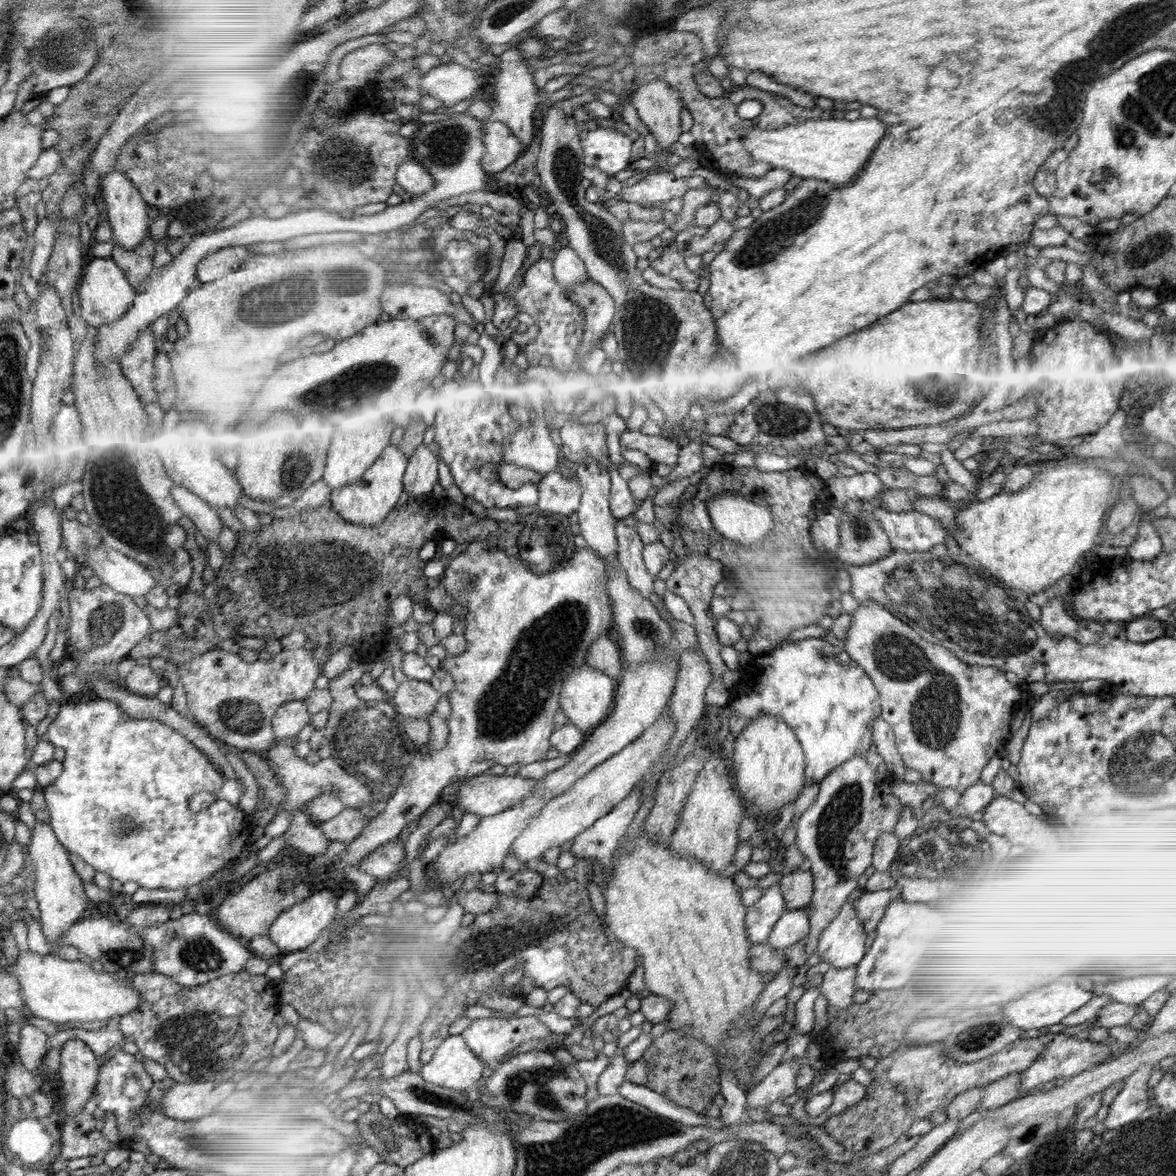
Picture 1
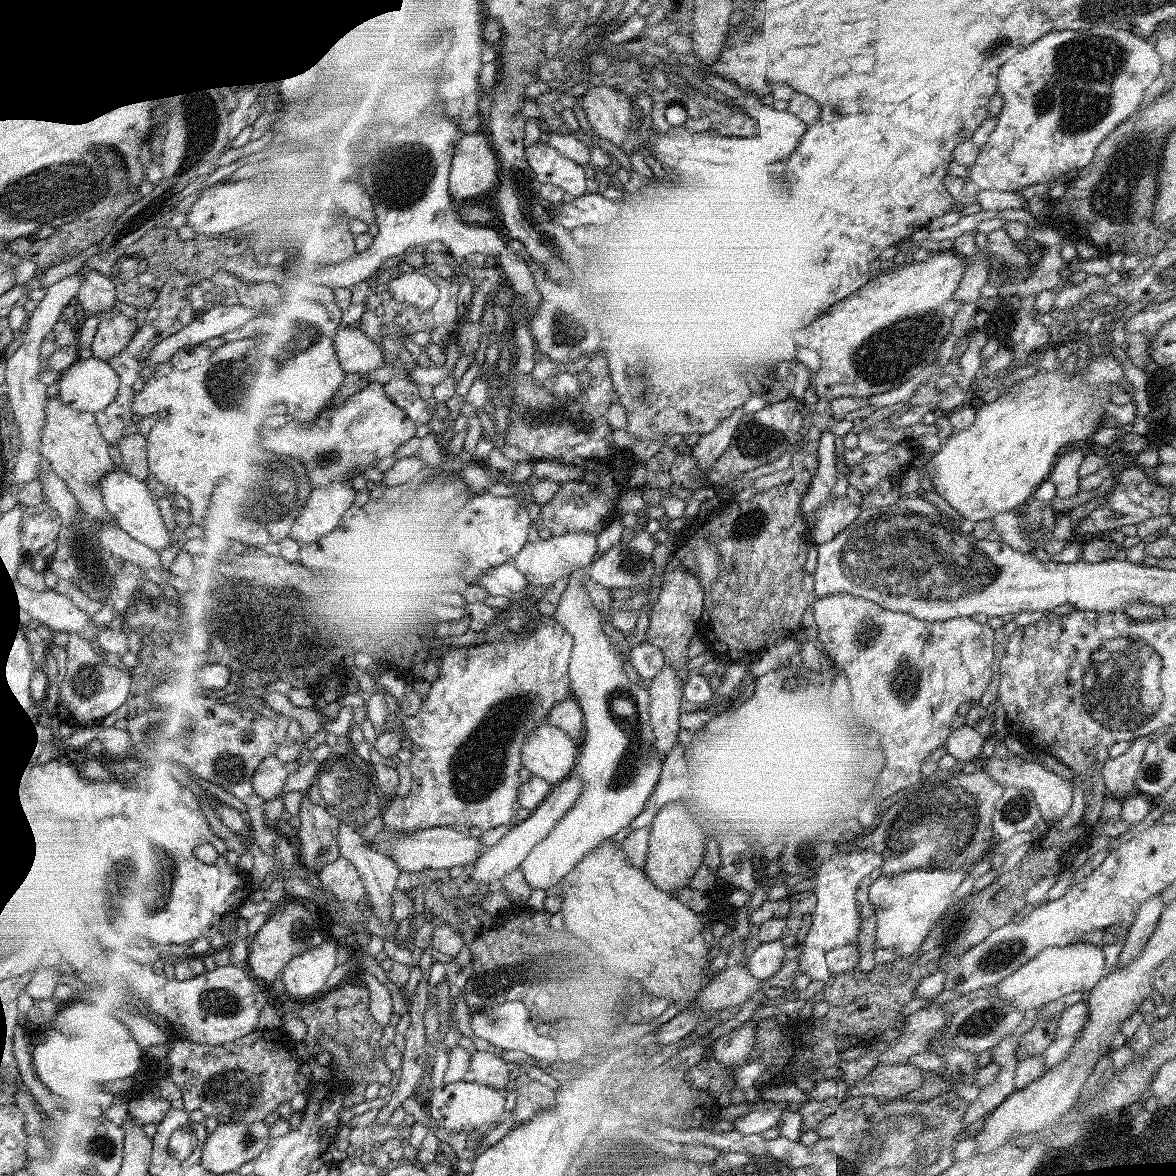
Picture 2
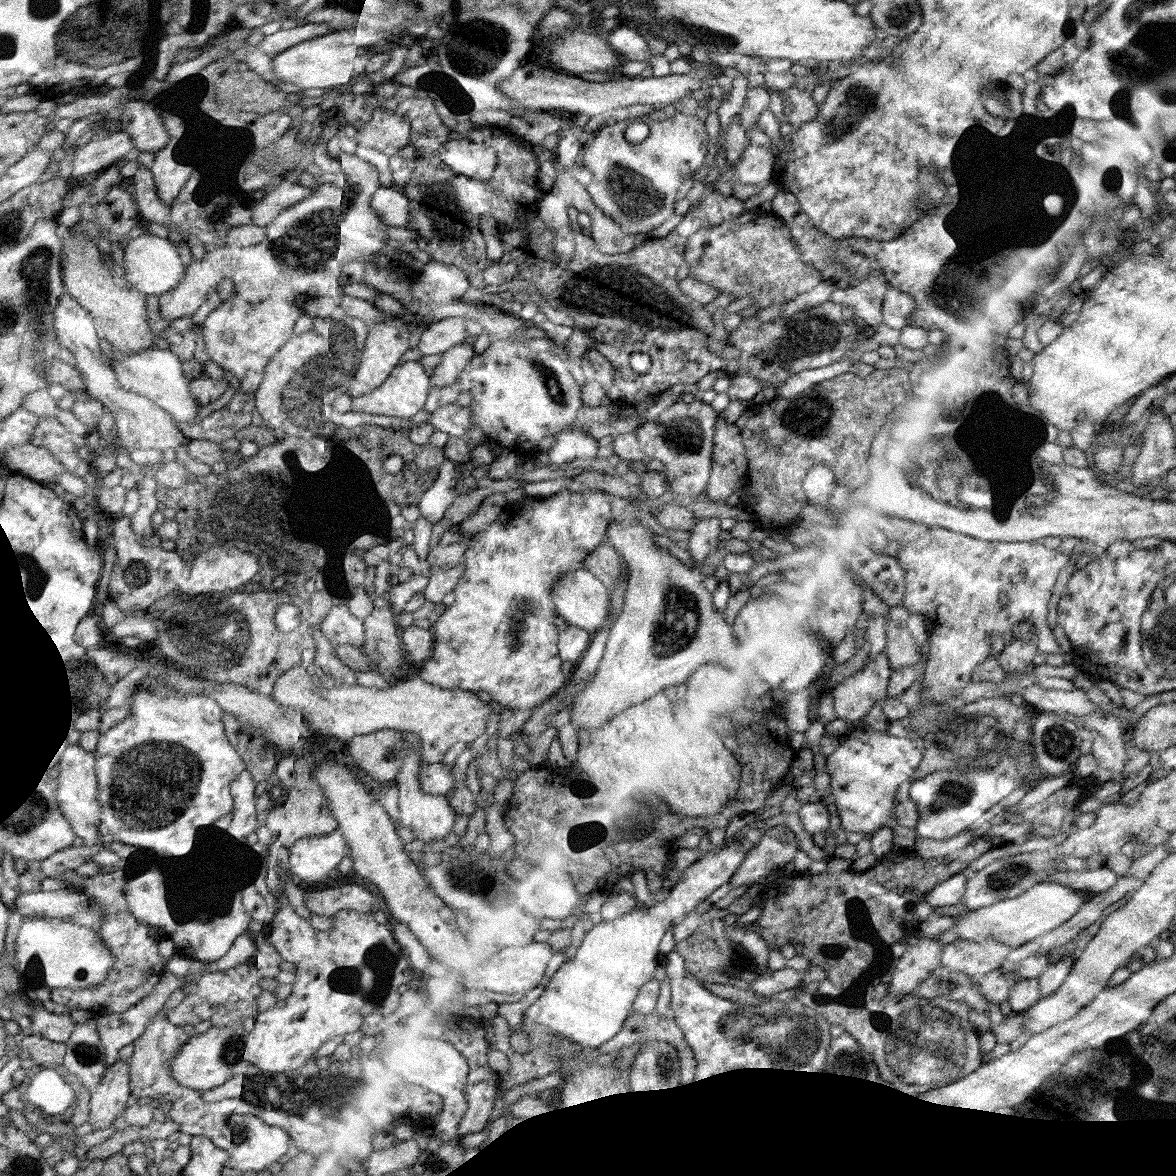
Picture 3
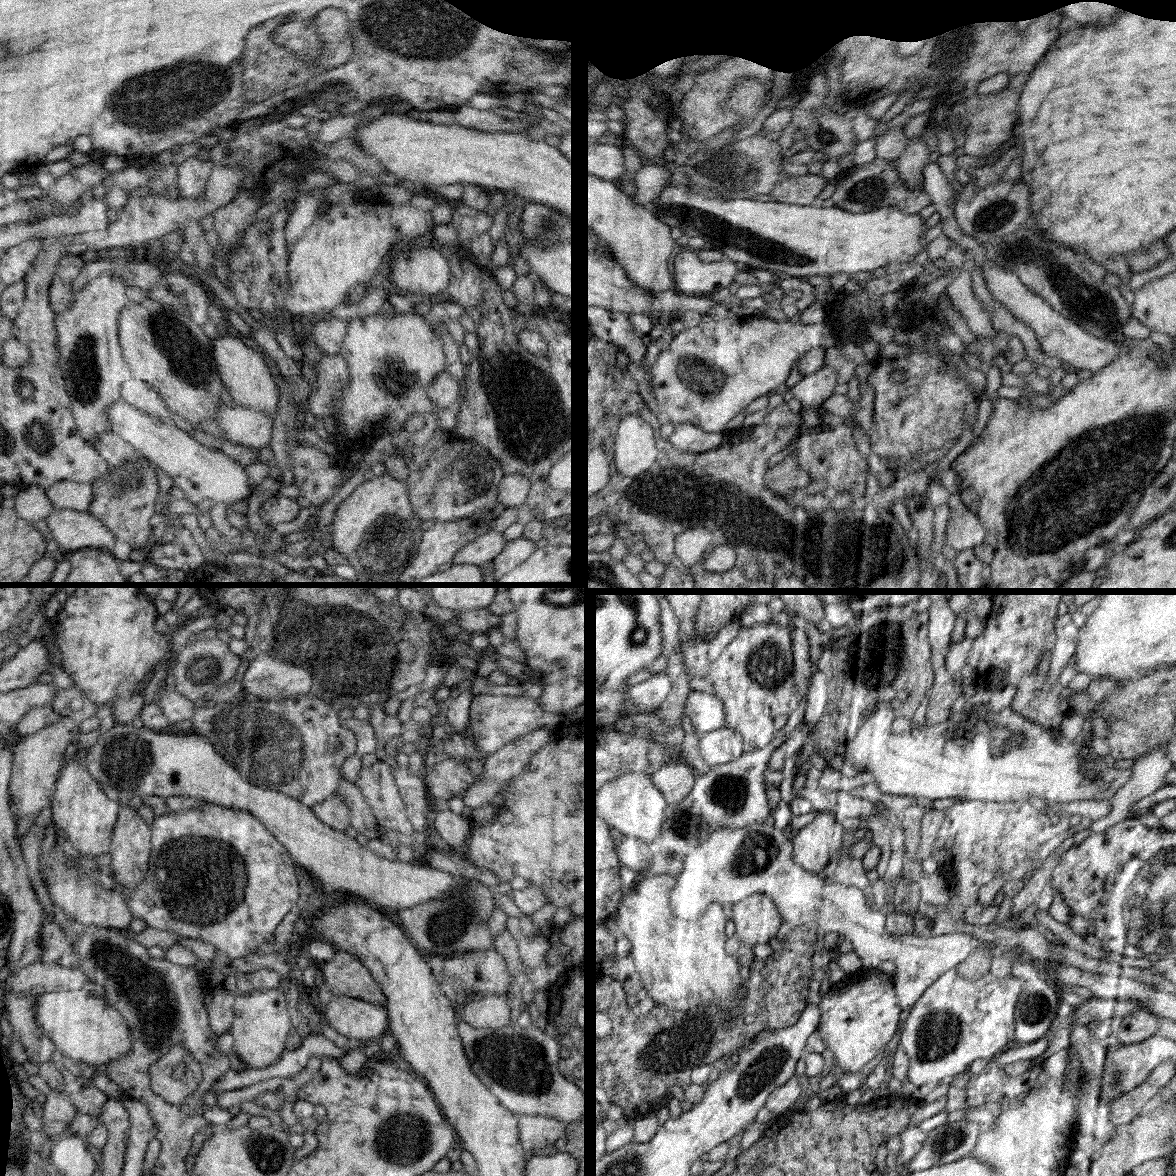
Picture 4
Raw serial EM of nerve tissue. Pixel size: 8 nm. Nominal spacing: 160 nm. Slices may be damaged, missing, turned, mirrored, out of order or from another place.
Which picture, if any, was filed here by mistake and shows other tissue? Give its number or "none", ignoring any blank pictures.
none

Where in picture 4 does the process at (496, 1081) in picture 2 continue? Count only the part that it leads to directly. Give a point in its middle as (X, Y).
(535, 1132)

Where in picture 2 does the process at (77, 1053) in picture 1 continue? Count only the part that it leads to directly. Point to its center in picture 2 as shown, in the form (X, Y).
(138, 1150)

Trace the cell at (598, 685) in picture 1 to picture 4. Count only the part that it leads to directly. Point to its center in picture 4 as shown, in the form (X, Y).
(633, 806)

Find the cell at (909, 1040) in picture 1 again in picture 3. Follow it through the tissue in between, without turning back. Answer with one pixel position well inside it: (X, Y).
(922, 957)

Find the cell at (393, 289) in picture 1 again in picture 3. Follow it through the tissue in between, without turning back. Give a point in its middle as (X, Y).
(392, 203)

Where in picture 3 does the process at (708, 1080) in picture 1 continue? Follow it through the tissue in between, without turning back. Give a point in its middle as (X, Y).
(710, 956)

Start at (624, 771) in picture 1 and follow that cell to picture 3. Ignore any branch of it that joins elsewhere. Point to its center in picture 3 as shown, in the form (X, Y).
(670, 626)

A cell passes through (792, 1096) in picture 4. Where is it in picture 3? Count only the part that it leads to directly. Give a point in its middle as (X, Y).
(780, 847)

